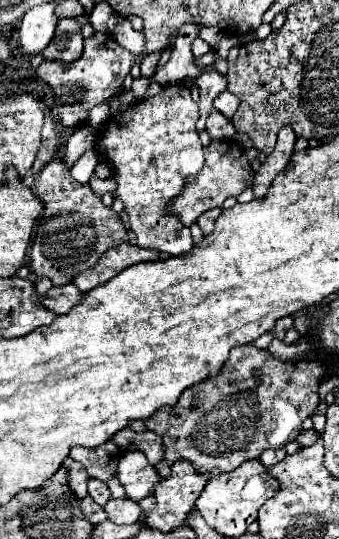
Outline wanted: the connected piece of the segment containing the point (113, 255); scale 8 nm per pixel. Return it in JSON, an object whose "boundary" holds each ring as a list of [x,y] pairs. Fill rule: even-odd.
{"boundary":[[[125,242],[125,244],[105,252],[105,256],[101,256],[101,260],[93,268],[75,276],[73,284],[79,288],[81,294],[87,294],[97,284],[103,284],[103,282],[111,280],[113,276],[117,276],[121,270],[125,270],[133,264],[139,264],[139,262],[155,262],[155,260],[159,260],[159,254],[155,250],[145,250],[145,248]]]}

